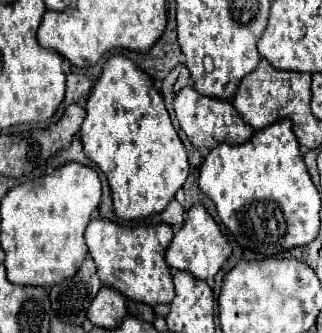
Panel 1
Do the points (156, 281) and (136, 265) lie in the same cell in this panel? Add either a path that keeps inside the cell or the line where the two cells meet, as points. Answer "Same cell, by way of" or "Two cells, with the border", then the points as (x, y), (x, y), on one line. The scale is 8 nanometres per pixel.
Same cell, by way of (153, 284)

